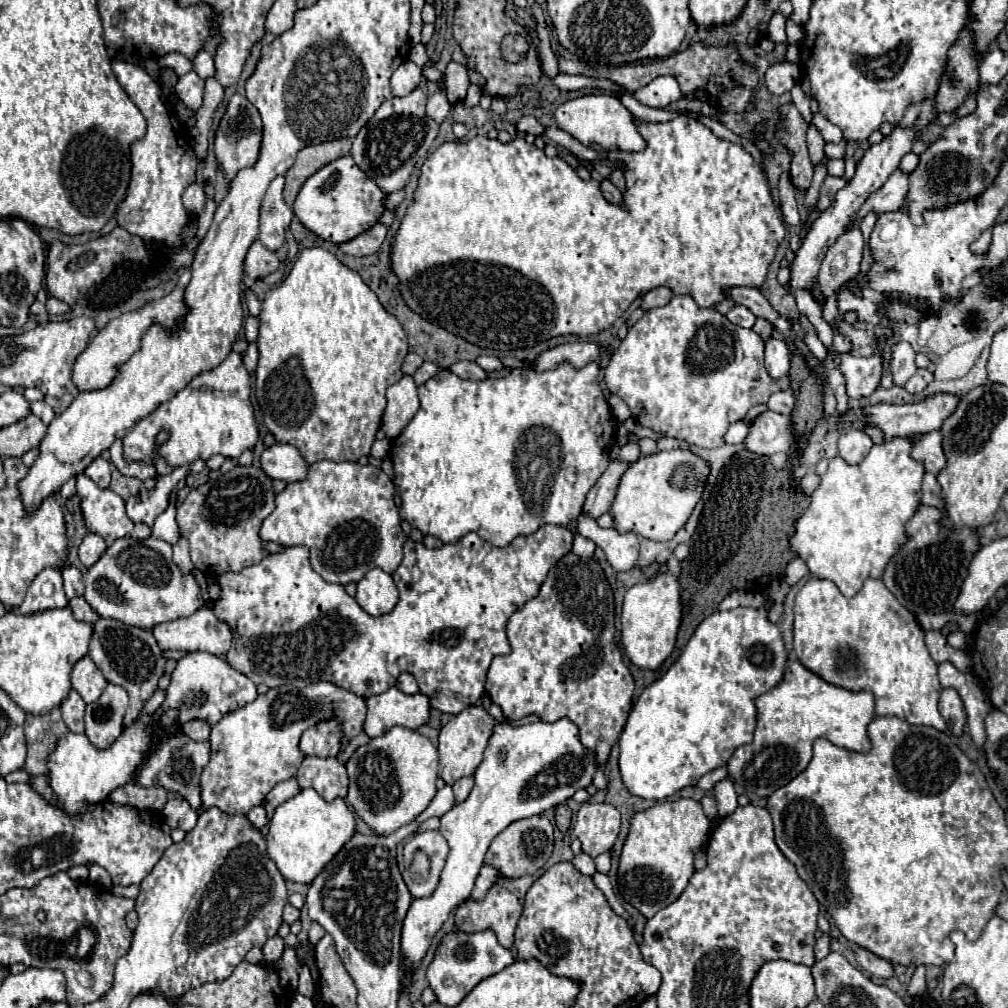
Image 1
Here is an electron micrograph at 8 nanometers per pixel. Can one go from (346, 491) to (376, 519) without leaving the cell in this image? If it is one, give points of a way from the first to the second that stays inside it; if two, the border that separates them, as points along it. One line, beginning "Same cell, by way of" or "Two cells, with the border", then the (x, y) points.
Same cell, by way of (363, 502)

